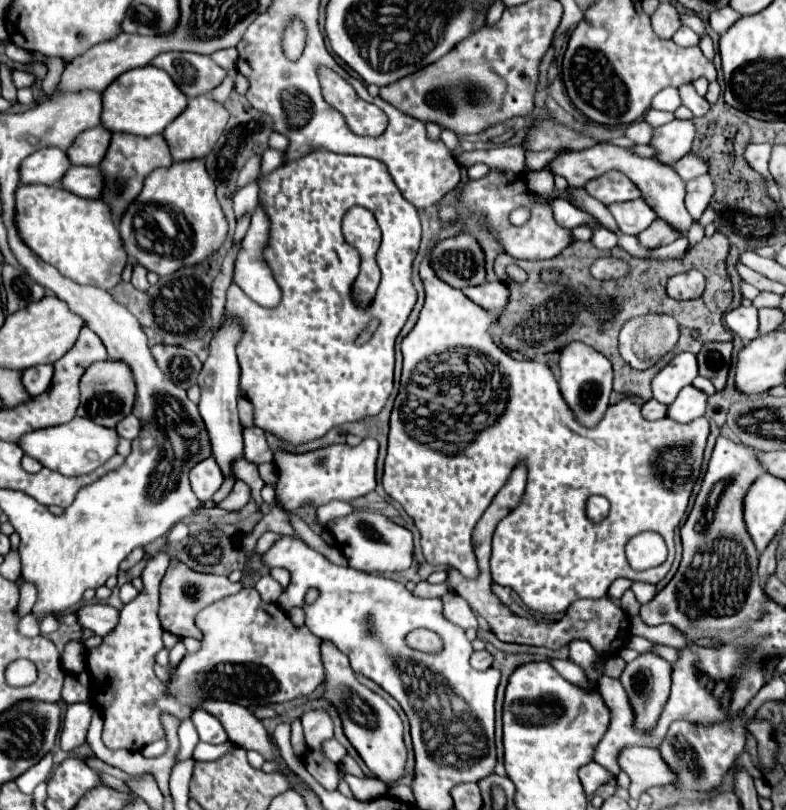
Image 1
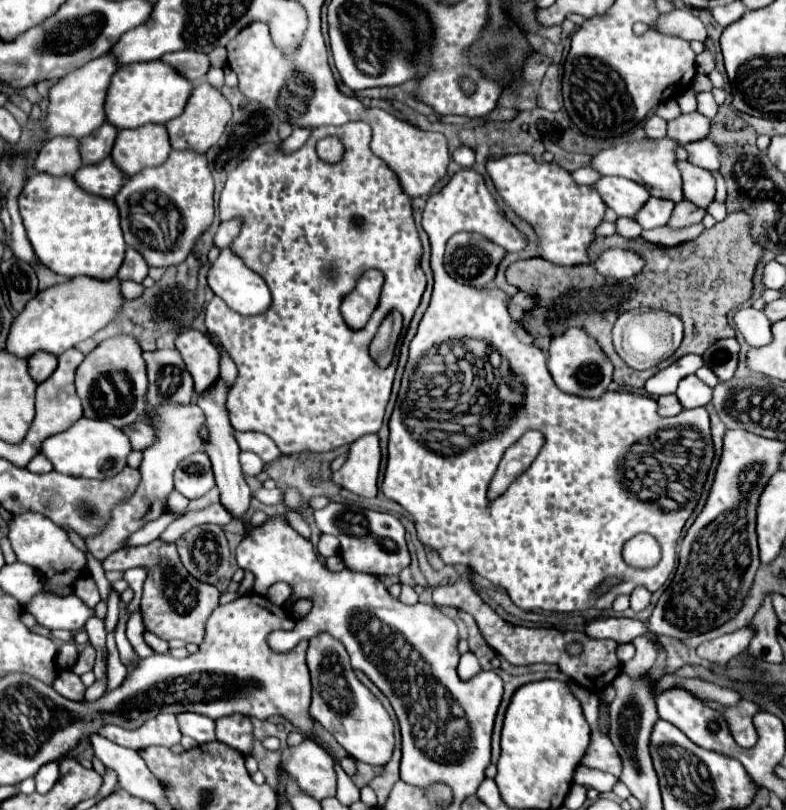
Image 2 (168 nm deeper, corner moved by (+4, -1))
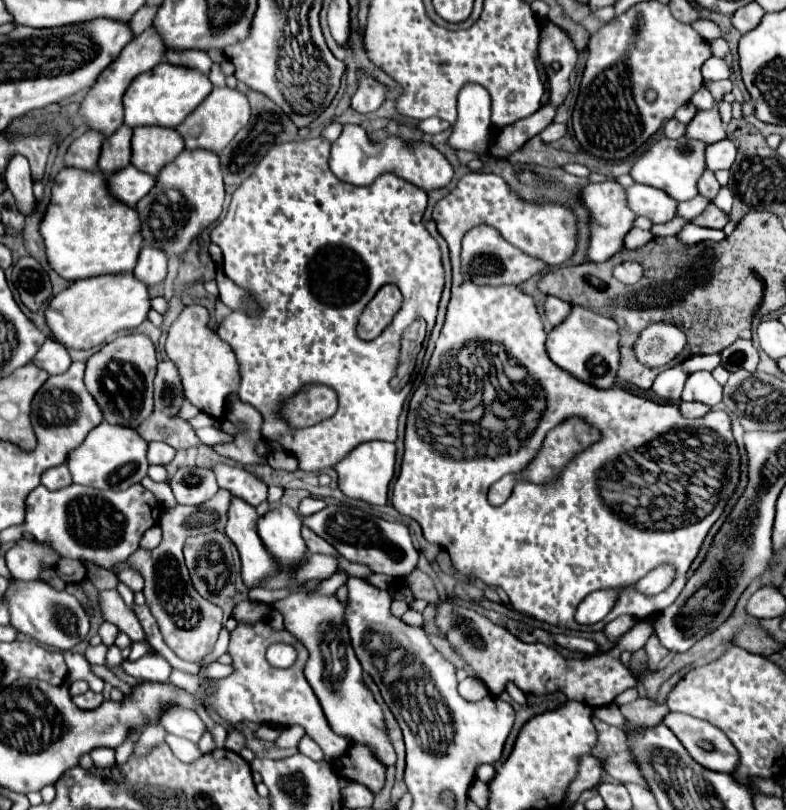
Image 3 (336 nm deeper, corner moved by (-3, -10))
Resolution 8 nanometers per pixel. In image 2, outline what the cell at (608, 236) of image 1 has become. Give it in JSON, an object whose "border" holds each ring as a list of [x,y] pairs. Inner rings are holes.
{"border":[[[620,217],[616,219],[616,233],[620,237],[626,237],[626,239],[636,239],[640,235],[642,227],[634,221],[634,219],[628,219],[628,217]]]}

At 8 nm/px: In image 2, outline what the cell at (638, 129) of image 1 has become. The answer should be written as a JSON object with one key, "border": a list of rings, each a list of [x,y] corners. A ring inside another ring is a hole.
{"border":[[[650,115],[646,121],[644,121],[644,131],[646,131],[646,137],[650,139],[660,139],[666,135],[666,121],[656,117],[656,115]]]}

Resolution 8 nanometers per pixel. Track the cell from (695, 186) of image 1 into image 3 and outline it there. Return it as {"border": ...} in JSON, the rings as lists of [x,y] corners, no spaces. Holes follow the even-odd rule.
{"border":[[[705,170],[699,180],[699,194],[713,200],[717,196],[717,192],[719,192],[719,182],[717,182],[715,174],[711,170]]]}

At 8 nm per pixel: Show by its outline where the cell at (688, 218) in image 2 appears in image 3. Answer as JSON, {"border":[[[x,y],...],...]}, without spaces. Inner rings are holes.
{"border":[[[713,202],[709,204],[709,208],[701,214],[701,216],[697,216],[693,222],[697,224],[697,226],[705,226],[705,228],[719,228],[719,230],[723,230],[725,228],[725,224],[729,222],[731,218],[729,218],[729,214],[725,214],[723,210],[719,210]]]}

